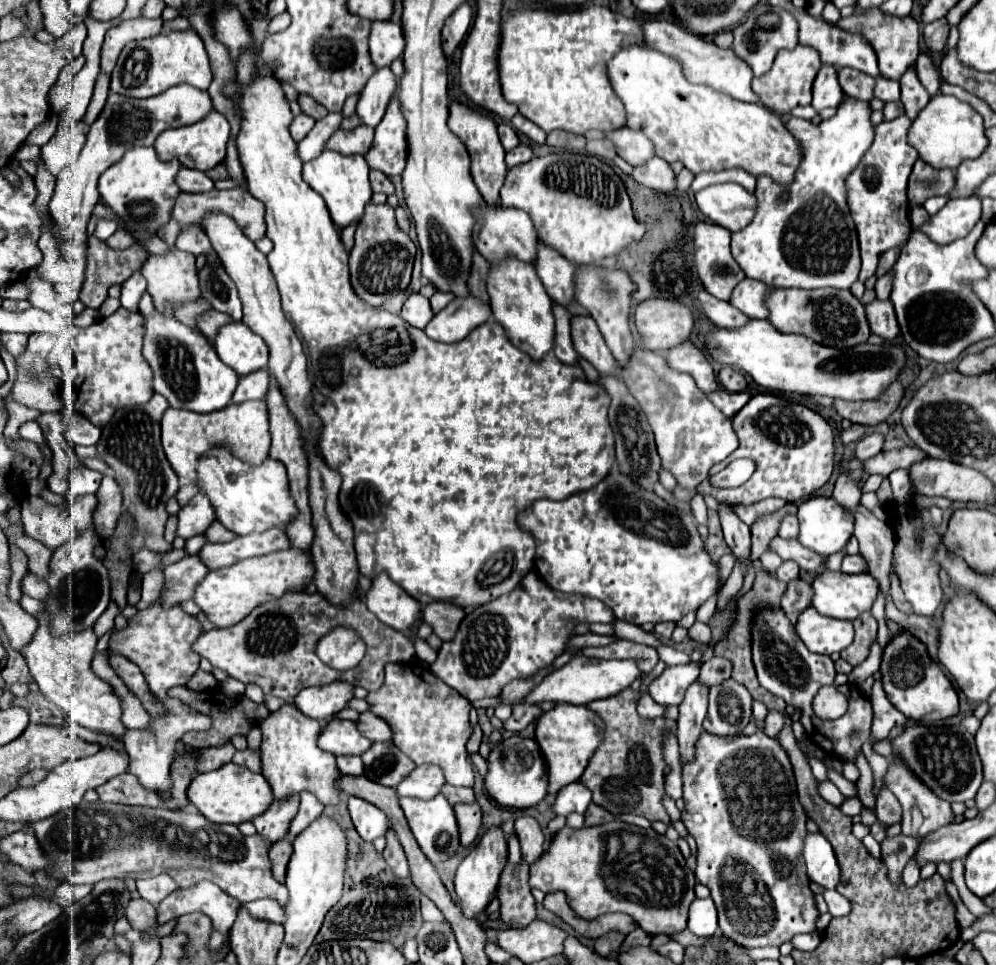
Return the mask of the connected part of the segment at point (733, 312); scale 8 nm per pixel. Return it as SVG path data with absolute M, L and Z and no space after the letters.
M706 290L698 292L698 302L700 302L704 314L708 316L708 320L712 320L720 328L738 328L746 322L746 316L742 316L742 312L738 312L734 306L730 306L730 302L718 300L712 294L708 294Z

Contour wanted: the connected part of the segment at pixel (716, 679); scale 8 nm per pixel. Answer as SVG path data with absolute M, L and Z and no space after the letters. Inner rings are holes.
M714 656L714 658L710 658L710 660L706 660L706 662L702 664L698 682L700 682L702 686L706 686L706 688L718 686L718 684L722 684L724 680L730 678L730 670L732 670L732 668L730 668L730 662L726 662L724 658Z

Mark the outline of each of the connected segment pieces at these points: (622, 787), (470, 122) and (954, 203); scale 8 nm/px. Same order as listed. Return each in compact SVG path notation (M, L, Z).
M626 688L616 696L594 700L588 704L590 710L598 712L604 720L604 742L590 758L580 782L592 792L592 802L612 812L620 814L638 814L648 818L650 822L660 820L670 824L670 818L662 806L664 798L664 738L676 732L676 720L670 718L644 718L638 714L638 702L642 698L642 690Z
M452 100L450 102L448 128L464 142L464 146L472 158L472 178L474 178L474 184L478 186L482 198L488 202L488 206L496 206L498 204L498 192L504 186L504 180L508 174L508 166L504 162L504 148L502 148L498 132L496 132L496 122L490 116L480 114L480 112L468 108L466 104Z
M972 196L966 200L954 200L950 198L948 204L926 224L922 224L918 230L926 234L936 244L950 244L962 236L966 236L974 224L980 220L980 198Z

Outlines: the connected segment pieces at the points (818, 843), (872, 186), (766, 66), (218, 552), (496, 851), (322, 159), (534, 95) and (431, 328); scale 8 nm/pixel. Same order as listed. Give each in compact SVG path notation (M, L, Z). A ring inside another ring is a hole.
M810 832L804 840L802 856L806 860L808 878L824 888L836 888L840 882L840 868L830 842L820 832Z
M898 116L890 122L880 122L874 128L874 142L868 148L866 156L860 160L858 168L850 174L848 184L848 204L858 228L860 240L860 282L866 282L877 270L880 254L890 248L904 248L910 240L914 228L908 220L908 198L906 186L908 176L918 160L918 150L908 142L910 120Z
M758 4L754 12L746 18L744 24L734 28L734 44L732 50L736 52L738 58L742 58L754 72L754 76L762 76L772 68L774 56L782 48L794 48L798 44L798 22L796 18L786 12L780 6L770 6L770 4Z
M270 528L262 534L236 536L234 540L224 544L204 544L198 556L208 566L208 570L214 570L214 568L226 568L228 564L234 564L244 558L262 556L286 548L288 548L286 532L282 532L282 528Z
M490 828L482 840L472 848L472 852L462 860L462 864L458 866L456 872L456 896L458 896L458 904L460 910L466 918L474 920L478 918L486 906L490 904L490 898L496 894L498 890L498 882L500 882L500 874L506 866L506 856L508 856L508 848L506 848L506 840L502 834L502 828Z
M324 150L316 160L310 160L304 164L302 176L310 186L314 186L316 192L322 194L334 224L342 230L342 228L350 226L352 222L358 222L362 218L366 202L370 202L372 186L368 180L368 172L370 172L370 168L368 168L364 156L342 156L338 152Z
M588 6L572 12L554 12L542 8L522 8L510 14L502 22L502 36L498 48L498 74L502 94L508 102L518 106L518 112L542 126L544 132L566 130L572 134L584 134L588 130L614 130L624 126L626 112L622 102L614 94L606 76L606 60L628 44L642 44L642 32L638 32L638 20L626 18L604 6Z
M474 296L470 300L452 300L428 322L424 332L436 342L460 342L470 330L482 326L490 314L490 306Z

